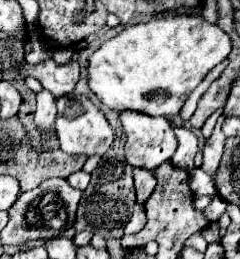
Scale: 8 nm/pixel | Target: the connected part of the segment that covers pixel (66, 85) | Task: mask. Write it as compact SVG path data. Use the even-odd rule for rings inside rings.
M23 56L21 62L17 62L17 68L21 76L35 76L43 84L43 88L55 94L55 98L69 94L79 80L79 64L75 60L65 66L57 66L53 60L29 64Z

